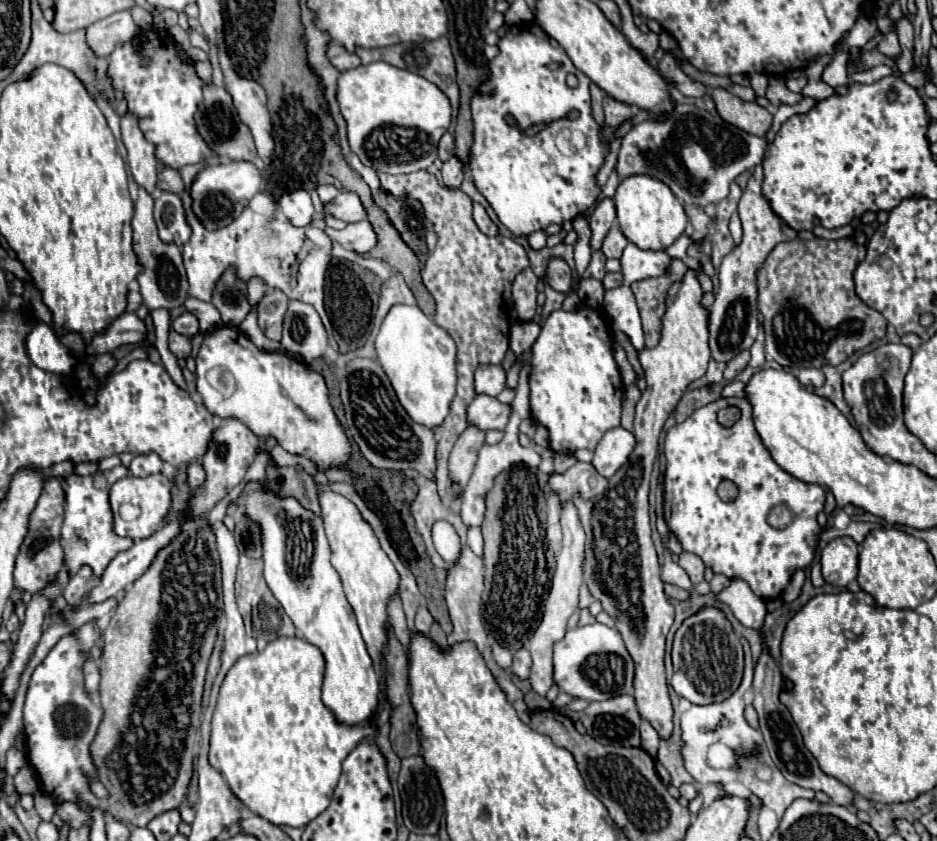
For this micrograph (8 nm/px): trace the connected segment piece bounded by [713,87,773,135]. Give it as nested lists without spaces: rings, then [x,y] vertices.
[[[713,89],[713,101],[717,105],[717,113],[727,123],[741,127],[751,135],[765,135],[771,127],[773,115],[757,103],[741,101],[739,97],[731,95],[727,89]]]

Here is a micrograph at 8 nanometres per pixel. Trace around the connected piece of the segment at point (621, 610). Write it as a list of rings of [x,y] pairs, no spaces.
[[[687,269],[685,277],[681,281],[675,281],[669,291],[667,291],[667,301],[665,301],[665,315],[663,315],[663,327],[661,327],[661,339],[655,347],[651,349],[641,349],[637,353],[639,363],[643,367],[643,375],[647,381],[647,389],[641,393],[641,399],[637,401],[635,409],[635,429],[633,435],[637,439],[637,445],[633,453],[629,455],[627,463],[609,479],[609,485],[605,487],[603,493],[589,501],[577,501],[579,517],[583,531],[587,535],[585,539],[585,559],[583,559],[583,583],[587,585],[589,593],[601,601],[603,611],[609,613],[617,629],[623,633],[623,641],[627,651],[631,653],[635,661],[635,701],[637,709],[643,719],[647,719],[661,737],[669,737],[673,731],[673,707],[667,691],[667,681],[665,681],[665,639],[667,633],[673,625],[673,605],[663,593],[663,581],[659,577],[659,561],[657,561],[657,551],[651,539],[651,521],[649,521],[649,481],[651,481],[651,471],[657,459],[657,445],[659,445],[659,435],[663,431],[663,425],[667,417],[673,413],[675,405],[679,403],[681,395],[689,387],[689,383],[701,379],[707,371],[707,363],[711,359],[711,349],[709,349],[709,309],[701,305],[703,299],[703,289],[697,279],[695,269]]]

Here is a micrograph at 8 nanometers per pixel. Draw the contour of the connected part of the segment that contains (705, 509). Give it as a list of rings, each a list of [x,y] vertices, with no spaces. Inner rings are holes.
[[[745,397],[717,399],[697,409],[689,419],[685,419],[683,423],[667,431],[663,453],[667,457],[667,471],[665,471],[667,527],[671,529],[671,533],[675,533],[683,549],[701,557],[705,567],[713,569],[713,573],[723,573],[729,579],[743,579],[759,599],[771,601],[785,591],[785,587],[791,583],[791,577],[797,569],[805,569],[807,565],[813,563],[822,532],[817,523],[817,513],[823,511],[826,493],[819,485],[811,485],[795,479],[771,459],[769,451],[765,449],[765,445],[761,443],[753,427],[751,407]],[[725,407],[739,407],[741,411],[739,421],[729,429],[717,423],[717,411]],[[721,479],[731,479],[739,487],[739,495],[735,501],[725,503],[719,499],[717,485],[721,483]],[[779,503],[787,505],[793,511],[793,523],[785,529],[773,529],[767,523],[769,509]]]

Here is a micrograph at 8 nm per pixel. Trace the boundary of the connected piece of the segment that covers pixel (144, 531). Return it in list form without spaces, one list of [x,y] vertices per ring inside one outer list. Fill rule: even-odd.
[[[161,473],[143,477],[143,479],[127,475],[127,477],[119,479],[117,483],[113,483],[113,487],[109,491],[109,503],[111,503],[113,519],[115,519],[113,531],[119,537],[129,537],[133,541],[151,537],[163,525],[163,519],[169,513],[171,487],[173,487],[173,481],[163,477]]]

